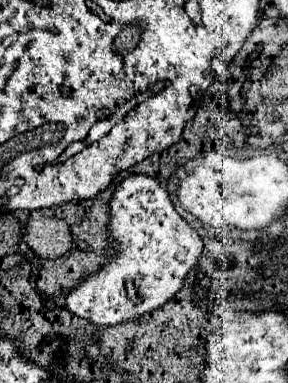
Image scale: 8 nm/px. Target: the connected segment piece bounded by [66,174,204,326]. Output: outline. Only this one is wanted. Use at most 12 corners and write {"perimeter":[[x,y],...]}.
{"perimeter":[[150,176],[116,186],[116,254],[66,298],[98,326],[168,302],[198,264],[196,230]]}

